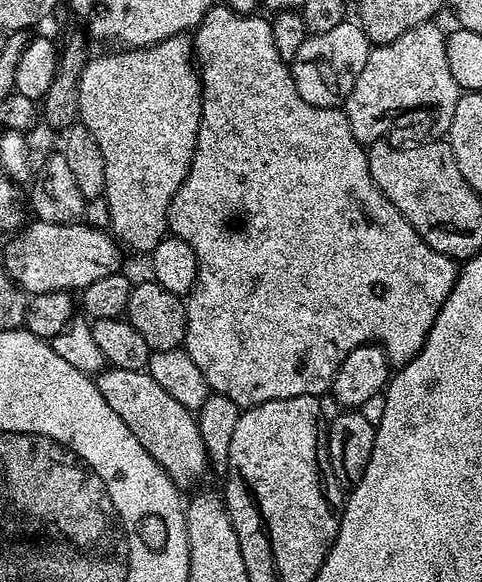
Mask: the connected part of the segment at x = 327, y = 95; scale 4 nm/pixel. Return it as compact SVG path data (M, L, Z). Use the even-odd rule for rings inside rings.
M346 21L327 29L310 34L299 45L299 53L291 61L293 80L299 89L299 97L316 107L341 107L351 93L363 65L371 50L369 38L356 22Z

